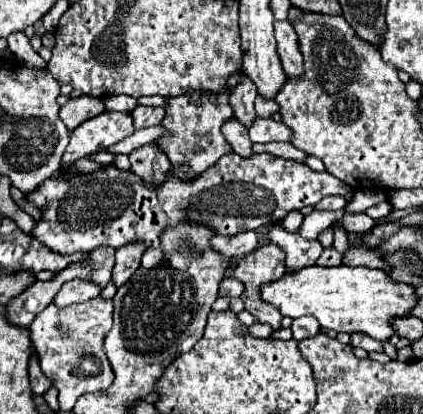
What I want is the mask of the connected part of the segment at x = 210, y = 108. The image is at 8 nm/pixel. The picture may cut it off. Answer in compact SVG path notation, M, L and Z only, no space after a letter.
M188 91L186 95L168 99L166 117L162 125L170 131L170 137L160 137L156 143L166 151L174 173L182 179L200 175L204 169L214 165L222 155L230 153L232 147L222 137L222 123L232 117L232 107L228 103L228 93L206 93L206 91Z

